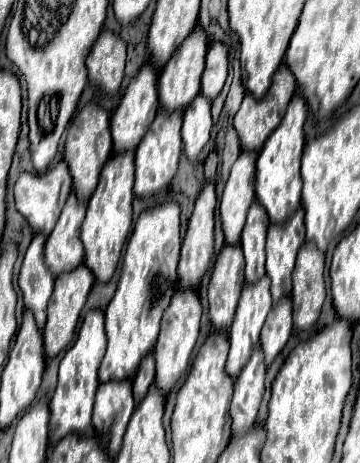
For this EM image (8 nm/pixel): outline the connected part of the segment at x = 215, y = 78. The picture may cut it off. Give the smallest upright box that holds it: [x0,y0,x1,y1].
[201,42,227,100]

